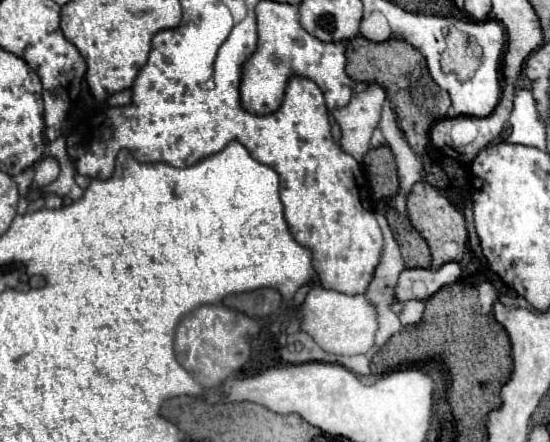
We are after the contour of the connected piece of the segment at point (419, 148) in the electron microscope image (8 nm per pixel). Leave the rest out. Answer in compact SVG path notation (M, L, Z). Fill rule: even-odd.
M358 35L352 41L348 41L346 55L348 55L348 67L346 67L348 77L354 79L356 83L358 81L378 83L380 87L386 89L386 95L392 103L400 127L404 129L404 135L408 137L408 143L412 145L416 155L422 155L428 145L426 133L438 119L446 117L442 113L446 113L450 107L448 95L432 81L422 53L416 51L412 45L406 45L402 39L372 43ZM438 105L440 105L440 113L436 111Z

